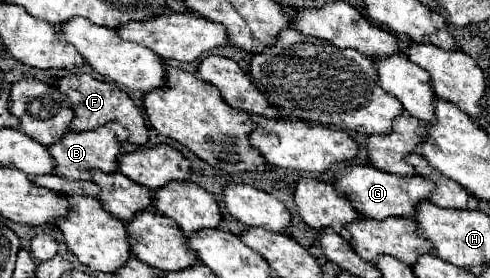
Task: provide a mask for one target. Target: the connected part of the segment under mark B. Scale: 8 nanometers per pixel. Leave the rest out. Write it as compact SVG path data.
M99 127L93 131L83 131L83 133L67 131L57 143L49 145L47 149L49 149L51 157L55 159L55 175L65 177L69 181L75 181L75 179L87 179L89 181L91 169L99 169L105 173L117 171L117 155L121 153L121 145L115 139L115 133L105 129L105 127Z

